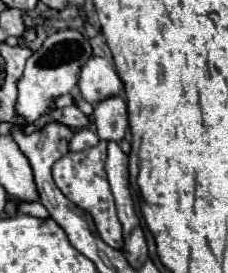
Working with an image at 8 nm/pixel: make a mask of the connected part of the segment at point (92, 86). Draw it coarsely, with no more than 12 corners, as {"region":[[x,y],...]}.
{"region":[[91,56],[79,72],[81,96],[93,106],[123,92],[115,66]]}

